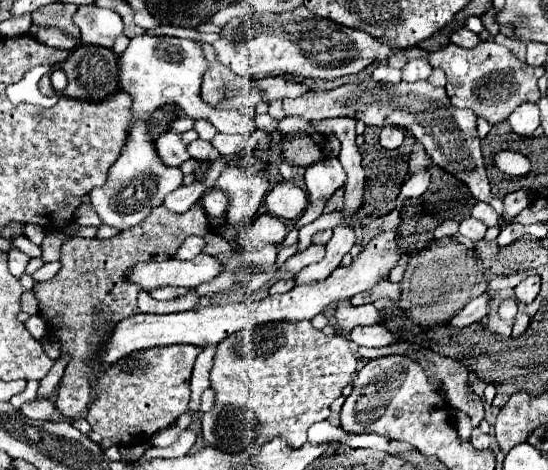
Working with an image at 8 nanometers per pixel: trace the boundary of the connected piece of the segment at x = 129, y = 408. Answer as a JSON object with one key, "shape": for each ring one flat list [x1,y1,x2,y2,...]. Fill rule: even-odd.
{"shape":[[195,345,151,347,135,351,113,363,107,371,97,373,97,399,87,411,87,421,91,425,89,439,101,449,113,445,127,447,147,443,151,435,175,423,175,419,189,409,189,379,199,353,201,347]]}

